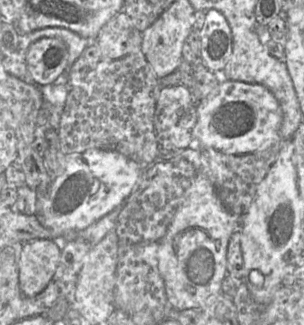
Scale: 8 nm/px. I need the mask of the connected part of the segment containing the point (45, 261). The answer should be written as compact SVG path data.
M35 239L23 243L18 262L18 282L23 296L41 293L55 273L61 244L53 239Z

